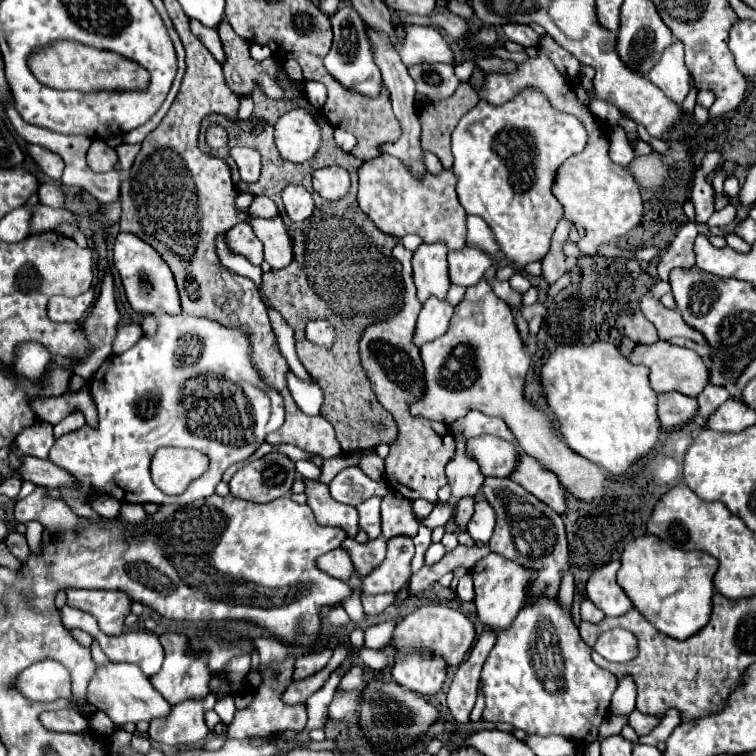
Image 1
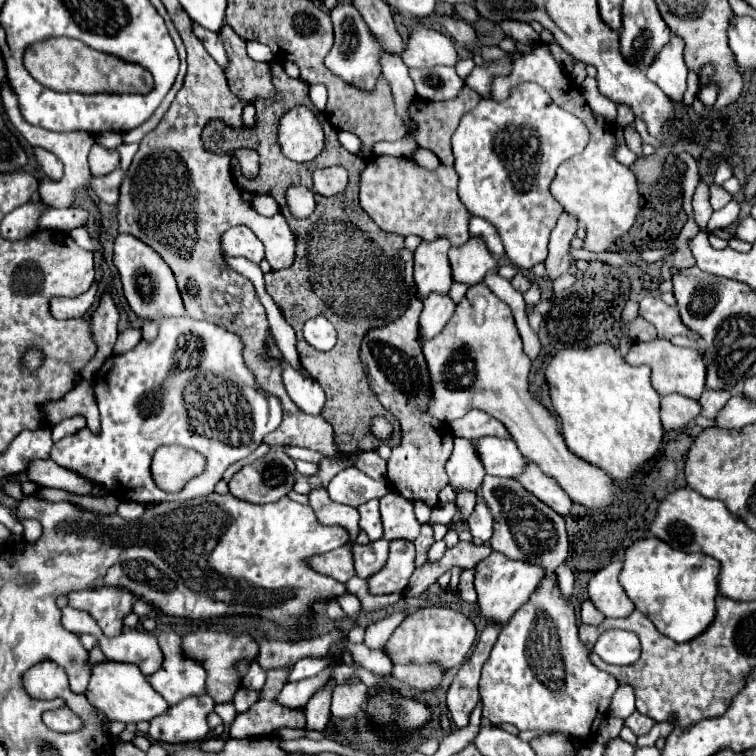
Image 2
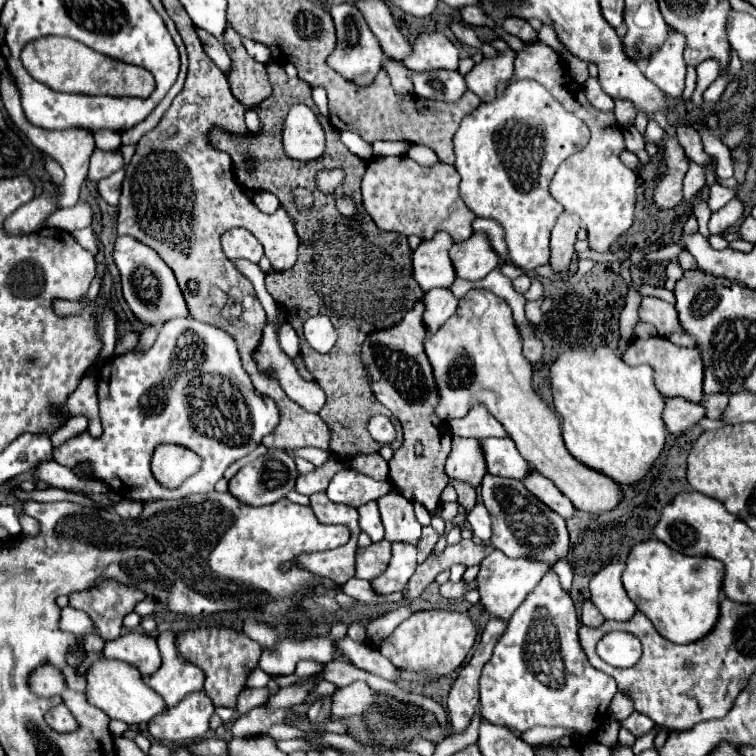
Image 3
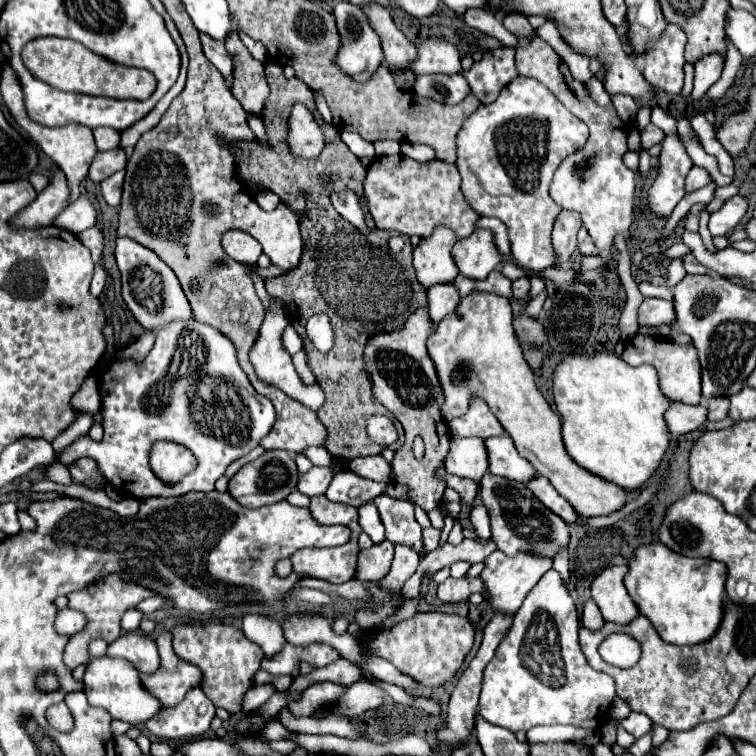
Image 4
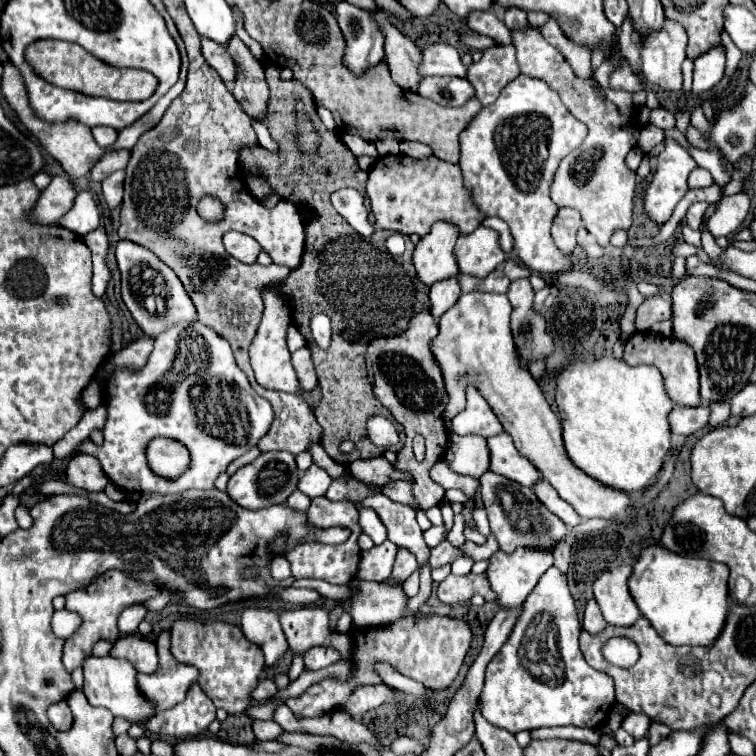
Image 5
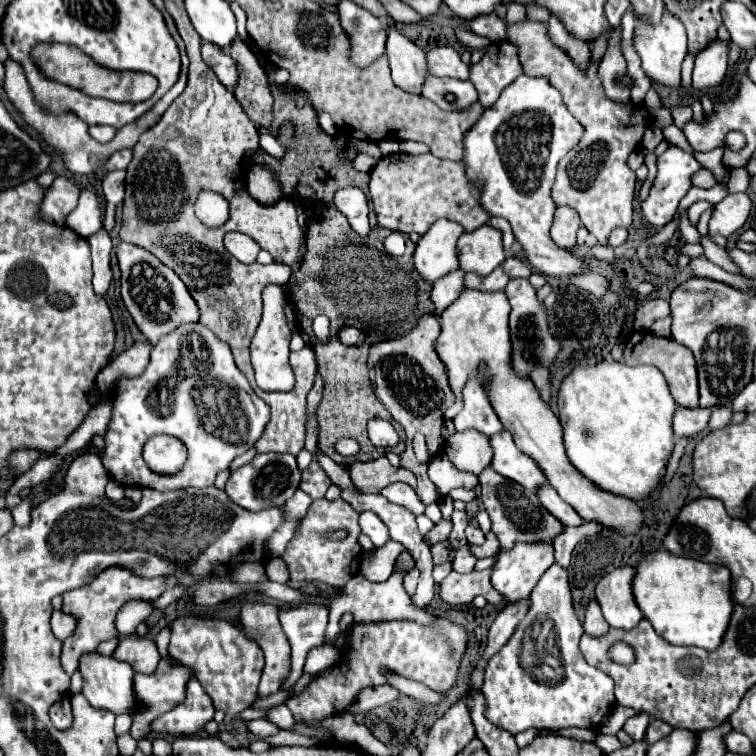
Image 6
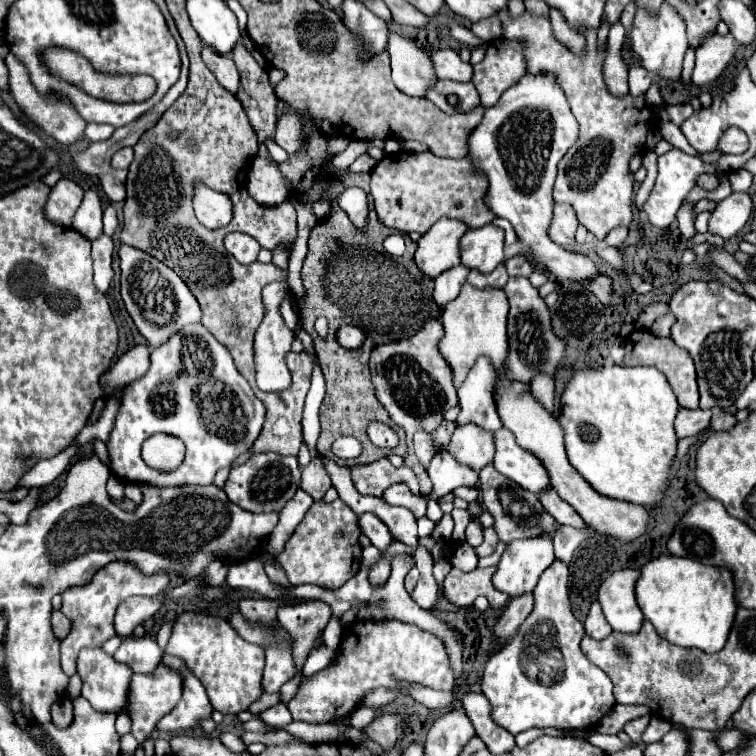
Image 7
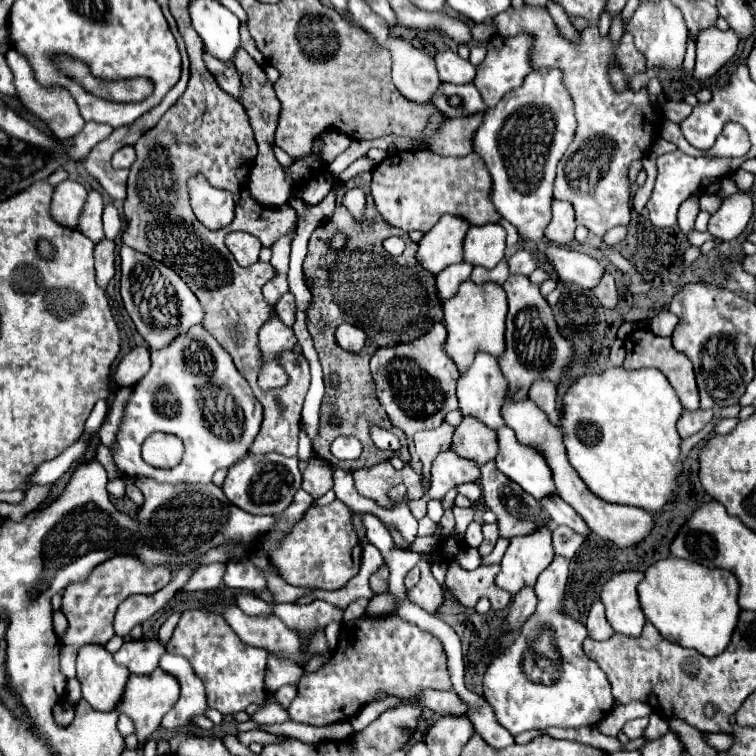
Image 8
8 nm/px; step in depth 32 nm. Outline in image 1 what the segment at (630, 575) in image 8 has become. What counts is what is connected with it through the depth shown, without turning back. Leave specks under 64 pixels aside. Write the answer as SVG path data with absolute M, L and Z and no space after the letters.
M610 562L592 572L586 582L588 598L606 614L606 616L622 616L632 608L630 598L616 582L616 572L620 562Z

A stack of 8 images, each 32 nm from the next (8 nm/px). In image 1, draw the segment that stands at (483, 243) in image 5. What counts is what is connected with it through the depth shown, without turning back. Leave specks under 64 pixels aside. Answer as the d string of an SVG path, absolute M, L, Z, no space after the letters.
M462 248L458 252L448 252L450 282L456 286L474 286L490 266L492 258L482 250Z

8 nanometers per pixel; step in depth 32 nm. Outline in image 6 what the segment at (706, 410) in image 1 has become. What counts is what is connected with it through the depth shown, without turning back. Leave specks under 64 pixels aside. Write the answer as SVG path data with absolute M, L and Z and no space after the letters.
M716 406L716 408L712 408L712 416L710 416L710 430L718 430L718 428L728 426L730 416L732 416L732 410L730 410L728 406Z

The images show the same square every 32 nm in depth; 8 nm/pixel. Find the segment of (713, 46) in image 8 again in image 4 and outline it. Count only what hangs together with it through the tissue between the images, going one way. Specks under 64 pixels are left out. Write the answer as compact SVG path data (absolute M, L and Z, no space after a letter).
M718 54L706 56L694 64L694 90L692 90L692 100L700 102L706 90L720 78L724 68L724 60Z

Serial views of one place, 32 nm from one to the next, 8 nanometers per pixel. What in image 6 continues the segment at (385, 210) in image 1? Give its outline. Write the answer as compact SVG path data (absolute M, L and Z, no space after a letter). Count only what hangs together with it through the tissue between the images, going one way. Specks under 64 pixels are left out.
M398 152L396 156L390 154L380 158L378 164L370 170L368 190L378 218L378 226L402 234L418 232L422 236L438 218L458 222L464 232L472 232L490 218L490 214L484 212L480 204L476 204L478 188L468 182L464 174L464 164L440 160L434 154L410 156Z

